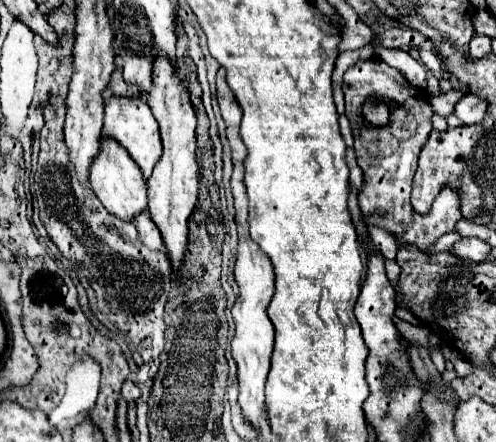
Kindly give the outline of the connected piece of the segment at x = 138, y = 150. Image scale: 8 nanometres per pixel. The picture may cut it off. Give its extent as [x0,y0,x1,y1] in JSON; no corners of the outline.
[102,96,162,178]

